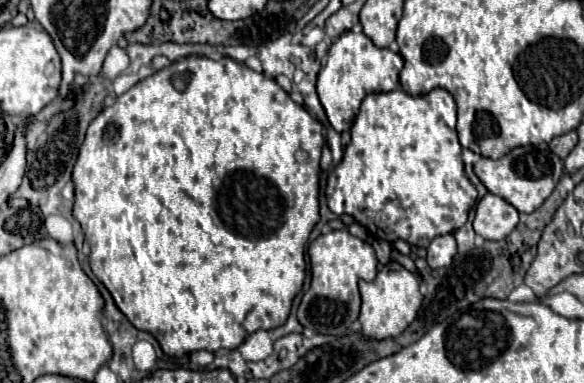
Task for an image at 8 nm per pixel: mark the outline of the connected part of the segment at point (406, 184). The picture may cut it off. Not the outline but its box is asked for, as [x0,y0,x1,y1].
[326,89,478,247]

